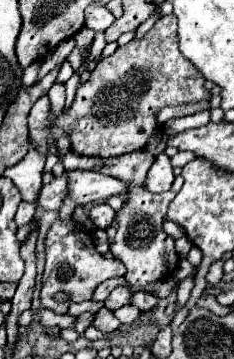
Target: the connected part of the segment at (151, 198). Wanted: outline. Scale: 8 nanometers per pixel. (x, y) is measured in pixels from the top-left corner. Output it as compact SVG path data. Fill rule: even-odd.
M148 150L132 152L118 158L94 158L94 156L78 156L74 152L66 152L62 158L65 170L94 170L126 182L126 200L124 206L116 212L114 222L106 228L110 240L110 252L114 258L126 264L126 280L130 286L146 286L150 282L170 278L178 268L178 256L174 250L174 238L162 230L168 204L176 196L174 192L166 194L150 194L144 186L145 179L154 162L154 156Z

